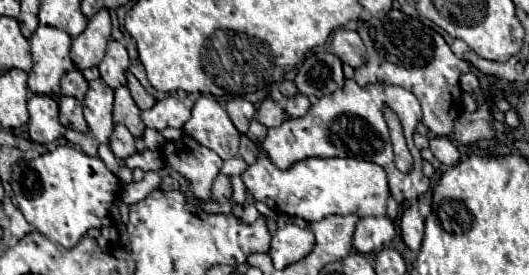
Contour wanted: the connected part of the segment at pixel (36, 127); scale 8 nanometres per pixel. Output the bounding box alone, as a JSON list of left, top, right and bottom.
[28,94,64,144]

